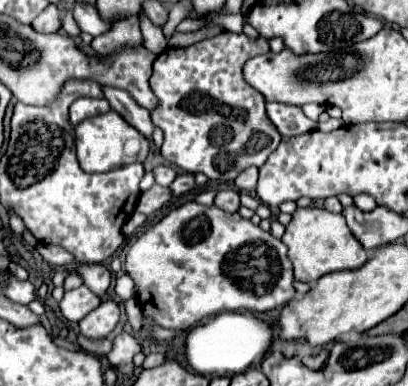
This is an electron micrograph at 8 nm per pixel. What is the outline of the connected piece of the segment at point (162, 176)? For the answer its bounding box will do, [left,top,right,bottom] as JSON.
[153,166,177,186]

